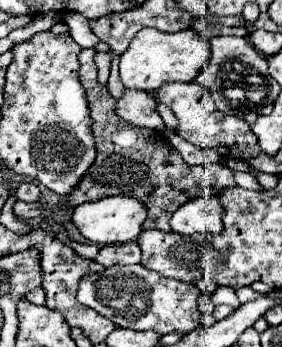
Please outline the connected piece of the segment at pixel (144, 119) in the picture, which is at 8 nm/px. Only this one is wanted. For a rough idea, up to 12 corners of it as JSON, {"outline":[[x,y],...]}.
{"outline":[[124,89],[116,115],[162,131],[152,93]]}

